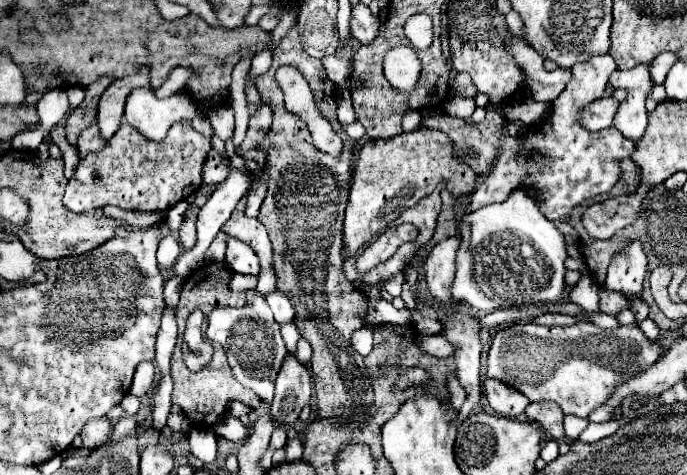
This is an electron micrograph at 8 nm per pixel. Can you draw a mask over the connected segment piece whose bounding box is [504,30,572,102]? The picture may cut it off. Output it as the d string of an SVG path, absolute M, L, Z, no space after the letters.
M508 30L508 36L504 38L504 48L508 48L516 64L524 68L524 94L536 102L552 102L566 88L568 80L572 80L570 70L556 68L554 72L546 72L542 66L544 58L522 38L514 36L512 30Z

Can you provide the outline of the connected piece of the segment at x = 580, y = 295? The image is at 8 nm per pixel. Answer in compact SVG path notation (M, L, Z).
M584 274L578 282L578 286L570 292L570 300L578 306L582 306L586 312L590 314L598 314L600 312L600 286L596 284L596 280L592 280L592 276Z

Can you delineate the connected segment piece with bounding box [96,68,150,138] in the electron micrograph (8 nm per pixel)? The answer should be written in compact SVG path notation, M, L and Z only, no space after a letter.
M140 68L136 76L126 76L120 80L114 80L102 94L98 104L98 126L102 130L104 138L110 138L122 124L124 116L124 104L130 96L132 88L150 88L148 84L148 68Z

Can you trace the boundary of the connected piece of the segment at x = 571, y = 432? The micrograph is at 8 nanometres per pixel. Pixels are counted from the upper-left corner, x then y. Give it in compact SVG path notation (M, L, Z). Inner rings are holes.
M564 416L564 428L566 428L566 436L568 438L578 438L584 428L588 426L586 418L576 418L576 416Z

